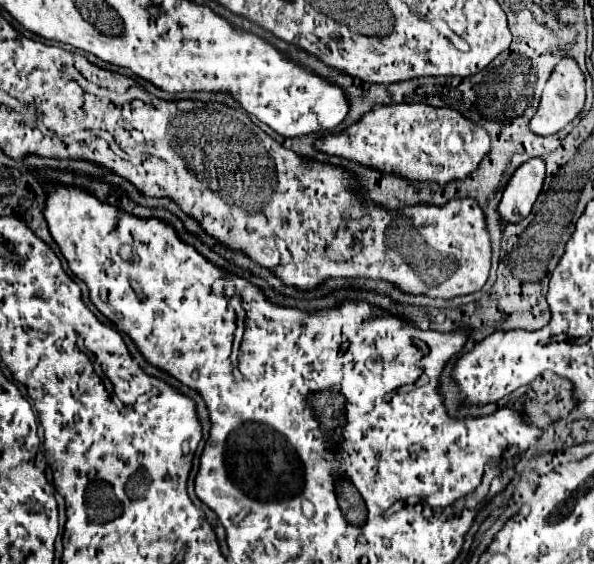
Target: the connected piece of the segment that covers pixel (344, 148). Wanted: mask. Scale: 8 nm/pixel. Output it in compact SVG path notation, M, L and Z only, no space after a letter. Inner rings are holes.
M400 104L400 106L376 106L362 122L356 122L342 134L330 134L316 142L316 148L356 160L360 164L372 166L380 172L398 172L410 180L432 180L446 184L450 180L466 178L474 172L480 160L490 150L490 136L486 130L472 120L464 118L452 108L434 108L426 104ZM458 132L464 140L462 152L448 152L446 138Z

